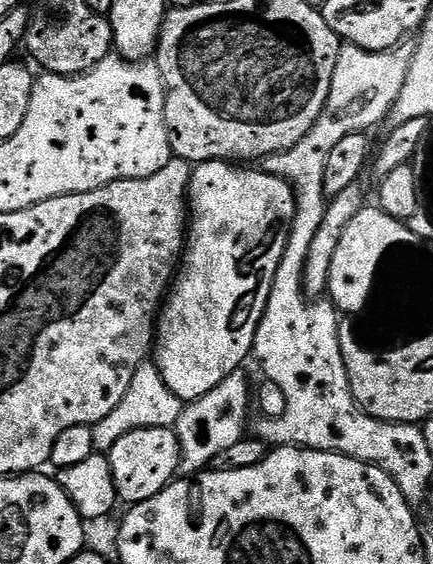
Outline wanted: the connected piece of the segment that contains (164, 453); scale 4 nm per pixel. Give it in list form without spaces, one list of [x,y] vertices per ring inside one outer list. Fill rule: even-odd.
[[[173,428],[137,429],[116,439],[108,456],[119,502],[127,506],[139,505],[152,499],[162,488],[179,476],[182,463],[181,441]]]

